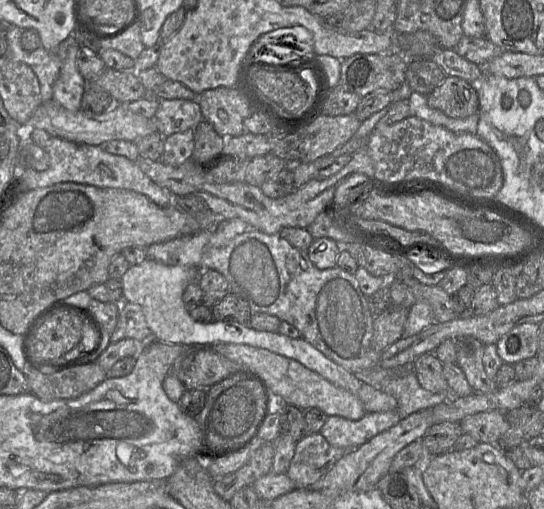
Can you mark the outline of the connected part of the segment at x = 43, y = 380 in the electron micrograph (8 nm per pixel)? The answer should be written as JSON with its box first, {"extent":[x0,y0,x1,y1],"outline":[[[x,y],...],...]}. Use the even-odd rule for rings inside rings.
{"extent":[23,362,108,402],"outline":[[[97,362],[49,374],[25,365],[23,373],[30,393],[46,402],[78,398],[108,378],[108,372]]]}

